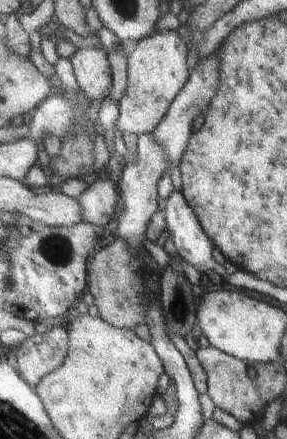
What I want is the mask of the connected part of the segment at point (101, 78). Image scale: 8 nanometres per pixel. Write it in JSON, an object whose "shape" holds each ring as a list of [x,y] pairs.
{"shape":[[[102,47],[79,49],[78,54],[72,58],[72,63],[80,90],[87,102],[100,102],[111,94],[111,64]]]}

